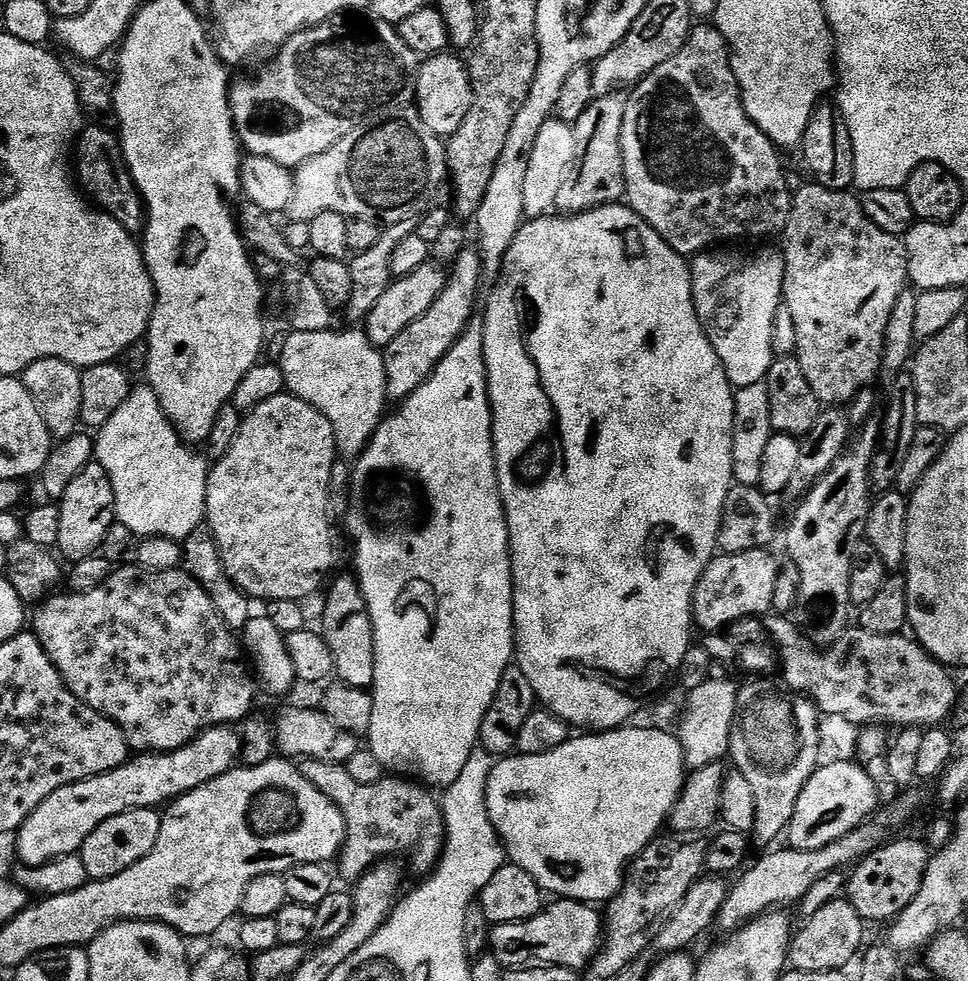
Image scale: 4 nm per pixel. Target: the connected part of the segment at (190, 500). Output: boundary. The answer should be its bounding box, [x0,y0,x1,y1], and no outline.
[94,386,210,541]

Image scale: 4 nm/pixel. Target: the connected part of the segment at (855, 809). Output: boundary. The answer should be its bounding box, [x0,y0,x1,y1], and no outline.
[786,761,876,850]

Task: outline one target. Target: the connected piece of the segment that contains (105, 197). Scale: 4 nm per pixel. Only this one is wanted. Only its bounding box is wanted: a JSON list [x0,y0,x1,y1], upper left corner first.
[76,125,146,236]

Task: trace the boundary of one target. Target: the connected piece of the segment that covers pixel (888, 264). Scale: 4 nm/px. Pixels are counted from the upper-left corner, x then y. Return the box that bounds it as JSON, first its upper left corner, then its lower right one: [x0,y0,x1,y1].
[782,182,909,406]

